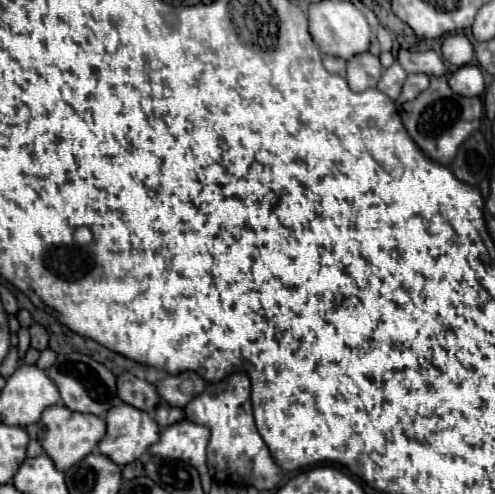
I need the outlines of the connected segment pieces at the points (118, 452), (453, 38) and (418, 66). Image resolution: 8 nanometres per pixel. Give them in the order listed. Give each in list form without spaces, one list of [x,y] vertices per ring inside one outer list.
[[[116,403],[106,415],[106,423],[108,431],[98,449],[122,467],[142,457],[160,439],[160,427],[150,413],[126,403]]]
[[[454,33],[448,35],[442,41],[442,55],[446,61],[450,61],[454,67],[462,67],[468,65],[474,59],[474,47],[472,41],[464,35],[464,33]]]
[[[400,49],[398,63],[406,69],[406,73],[424,73],[424,75],[444,75],[448,69],[442,63],[436,51],[414,51]]]

